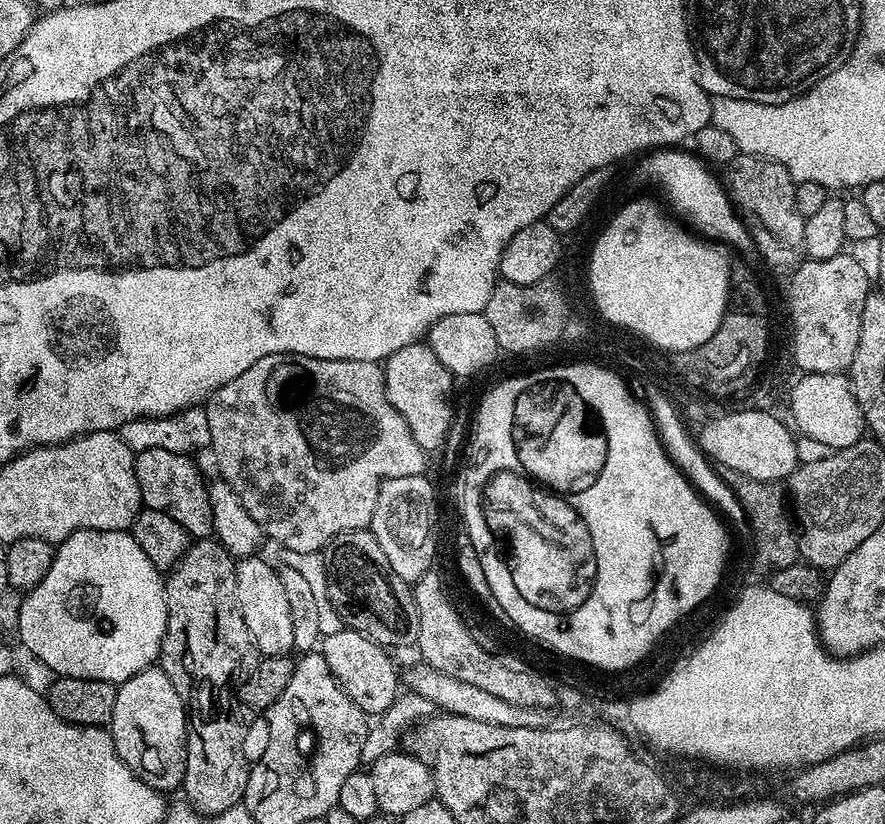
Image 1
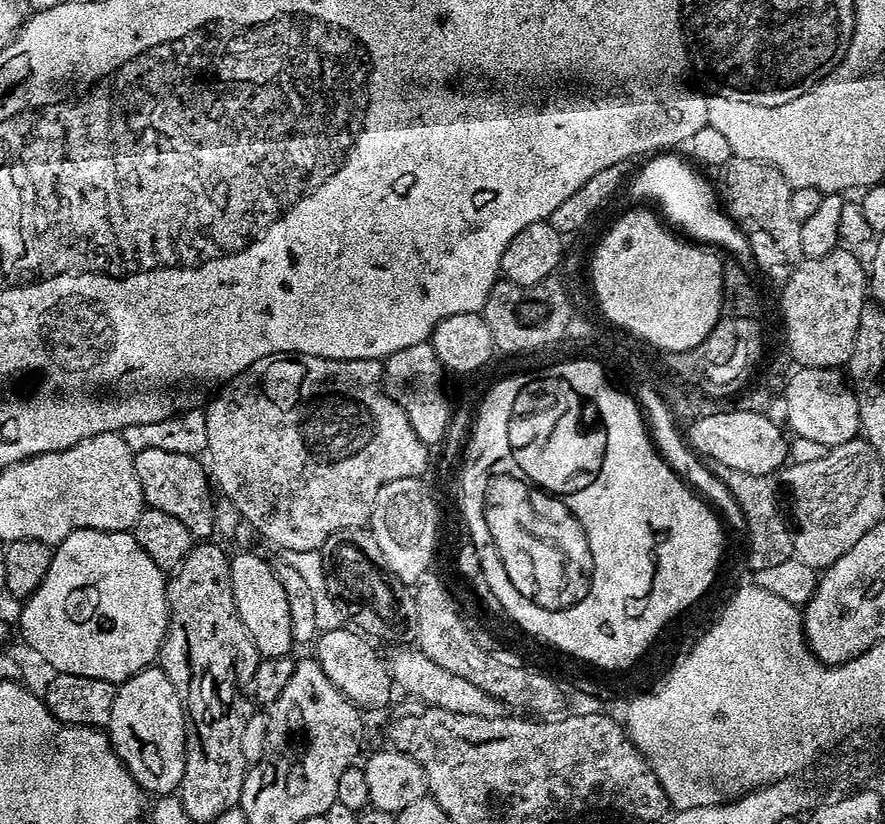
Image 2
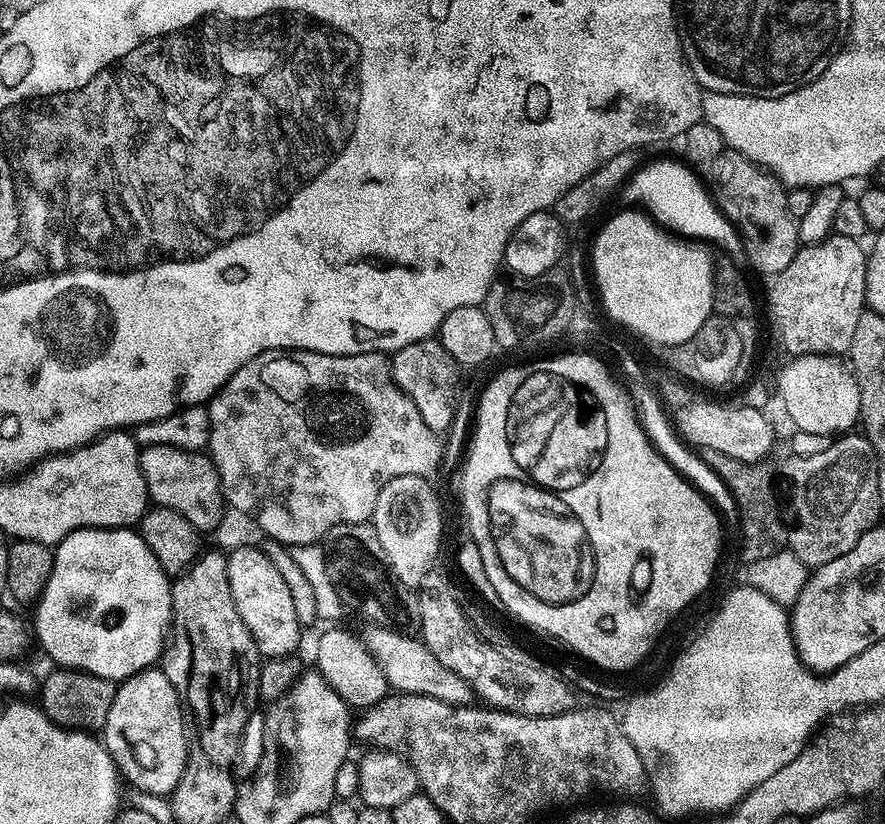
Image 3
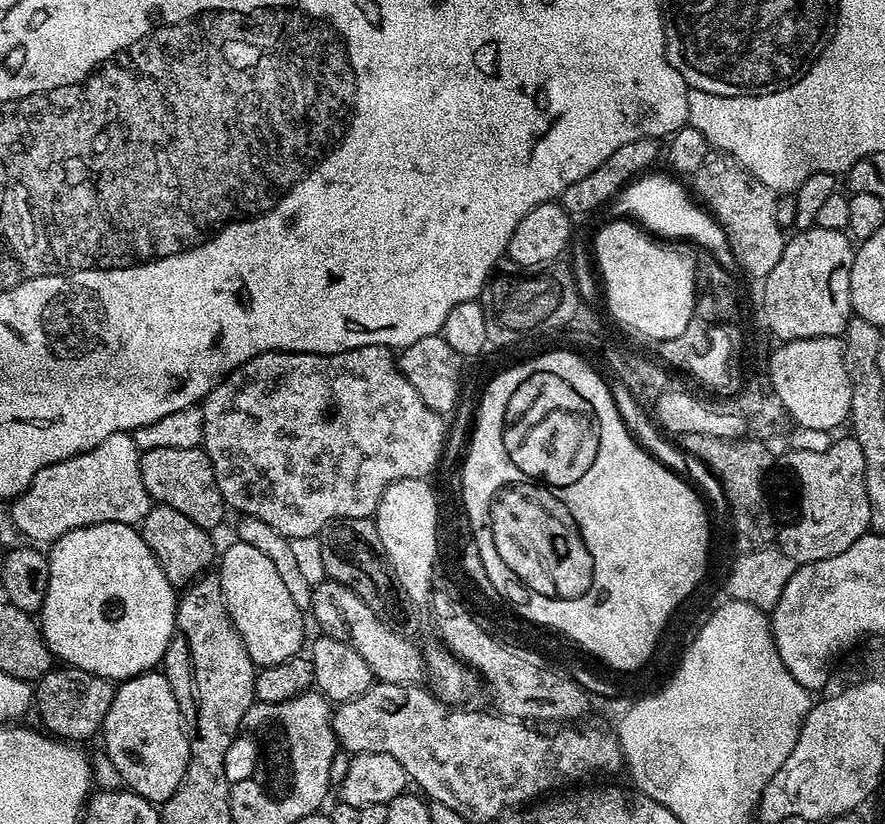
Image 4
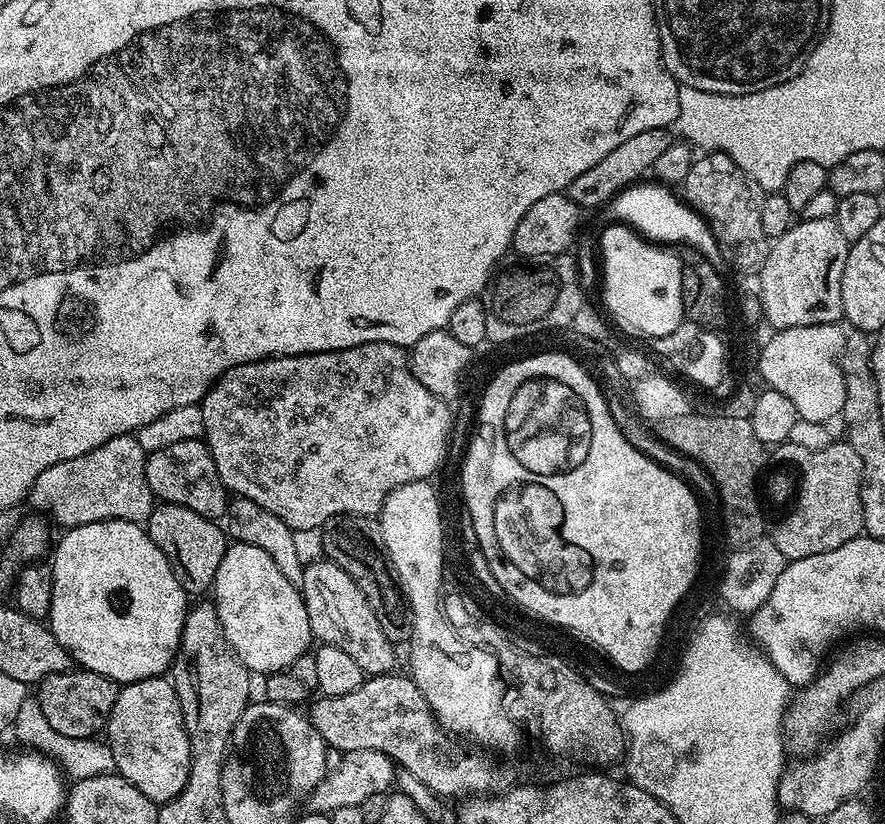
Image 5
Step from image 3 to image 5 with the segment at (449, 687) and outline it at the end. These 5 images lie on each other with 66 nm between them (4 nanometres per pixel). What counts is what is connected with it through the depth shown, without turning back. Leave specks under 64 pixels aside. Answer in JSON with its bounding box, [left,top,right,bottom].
[298,558,396,677]

